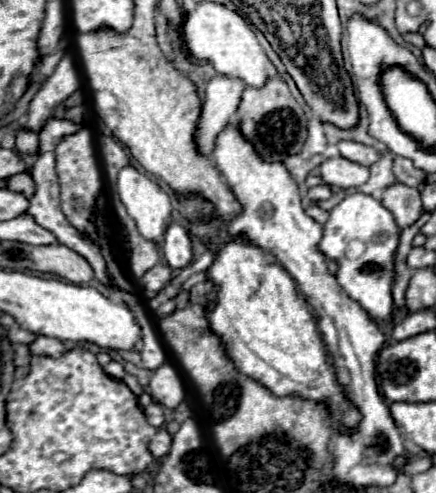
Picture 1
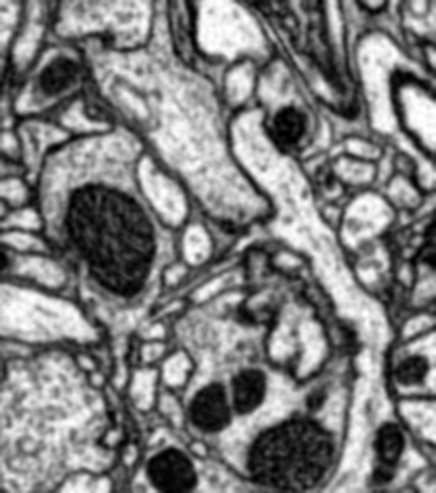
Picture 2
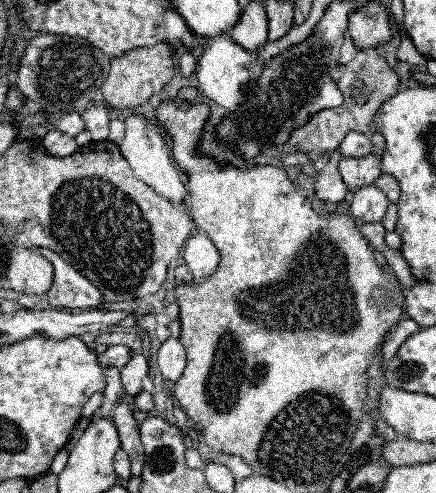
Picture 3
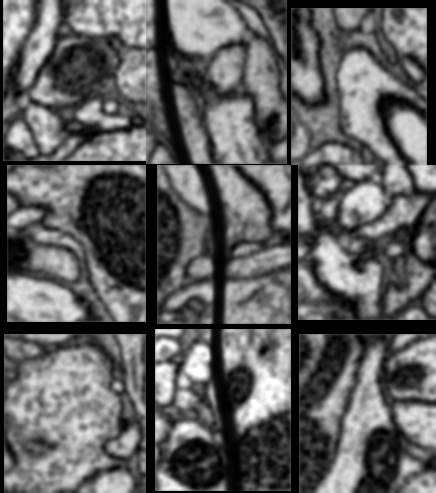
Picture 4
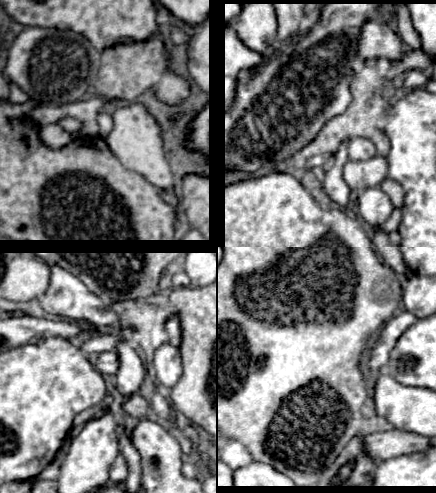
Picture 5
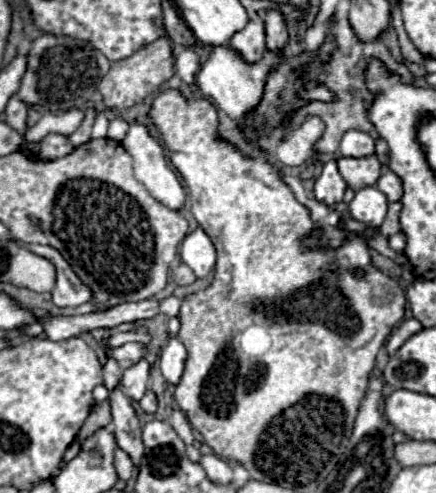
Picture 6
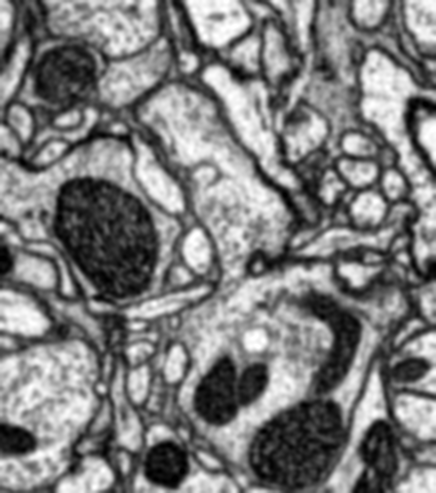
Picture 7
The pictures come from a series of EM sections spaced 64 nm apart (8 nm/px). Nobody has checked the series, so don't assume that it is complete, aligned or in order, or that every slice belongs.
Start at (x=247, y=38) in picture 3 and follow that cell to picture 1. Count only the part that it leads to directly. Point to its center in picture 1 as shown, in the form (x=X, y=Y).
(x=223, y=98)

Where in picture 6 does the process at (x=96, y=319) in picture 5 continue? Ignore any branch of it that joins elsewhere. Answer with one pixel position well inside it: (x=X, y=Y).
(x=70, y=291)

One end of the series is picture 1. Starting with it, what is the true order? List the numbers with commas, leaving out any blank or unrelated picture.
1, 2, 4, 7, 6, 3, 5

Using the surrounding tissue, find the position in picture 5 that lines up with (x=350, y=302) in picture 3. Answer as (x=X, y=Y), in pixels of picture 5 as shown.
(x=350, y=294)

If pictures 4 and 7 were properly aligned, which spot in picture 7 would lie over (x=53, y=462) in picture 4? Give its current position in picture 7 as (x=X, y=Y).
(x=31, y=460)

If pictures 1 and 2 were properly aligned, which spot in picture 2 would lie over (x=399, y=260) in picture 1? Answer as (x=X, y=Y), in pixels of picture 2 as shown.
(x=409, y=257)

